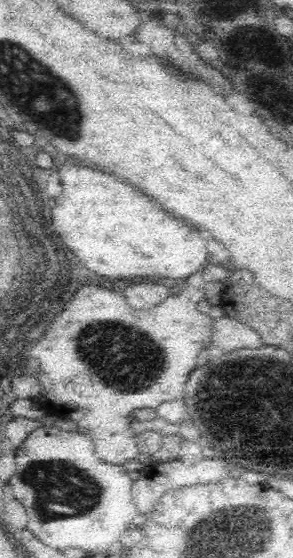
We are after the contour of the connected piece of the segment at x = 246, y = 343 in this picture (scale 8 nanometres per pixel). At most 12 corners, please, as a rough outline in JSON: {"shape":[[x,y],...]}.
{"shape":[[232,317],[214,323],[212,346],[225,354],[267,345]]}

